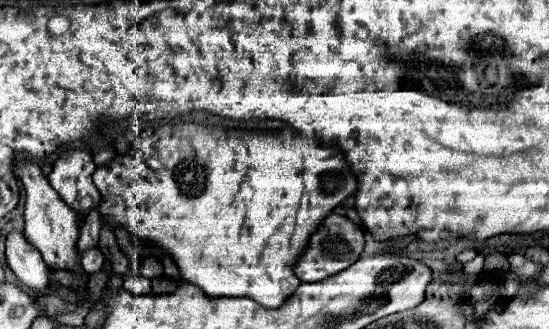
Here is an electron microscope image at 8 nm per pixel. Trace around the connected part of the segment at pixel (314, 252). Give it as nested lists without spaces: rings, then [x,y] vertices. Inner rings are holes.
[[[329,214],[329,218],[325,218],[325,222],[321,224],[321,228],[317,228],[317,232],[311,236],[309,240],[309,248],[305,250],[305,254],[301,256],[295,272],[303,282],[319,282],[325,280],[345,268],[349,268],[353,262],[359,260],[361,252],[365,248],[365,236],[363,230],[353,224],[349,218],[339,216],[339,214]]]

